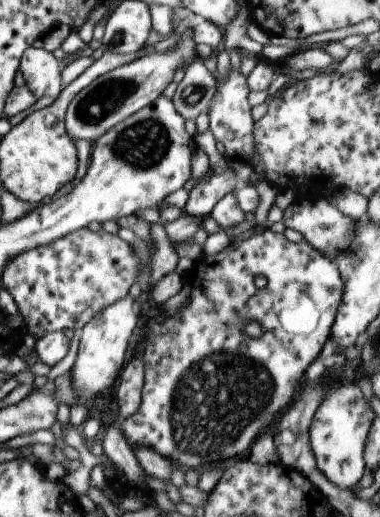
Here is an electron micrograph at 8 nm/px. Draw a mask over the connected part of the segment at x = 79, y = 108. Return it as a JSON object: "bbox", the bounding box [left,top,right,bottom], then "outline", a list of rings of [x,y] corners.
{"bbox":[64,28,198,144],"outline":[[[192,28],[186,29],[184,35],[178,39],[176,47],[172,47],[170,51],[143,55],[132,63],[122,65],[94,79],[68,105],[64,127],[70,139],[74,141],[83,139],[93,144],[114,125],[118,125],[159,99],[168,85],[173,82],[174,71],[180,67],[186,68],[186,65],[198,58],[196,47],[192,39]]]}

